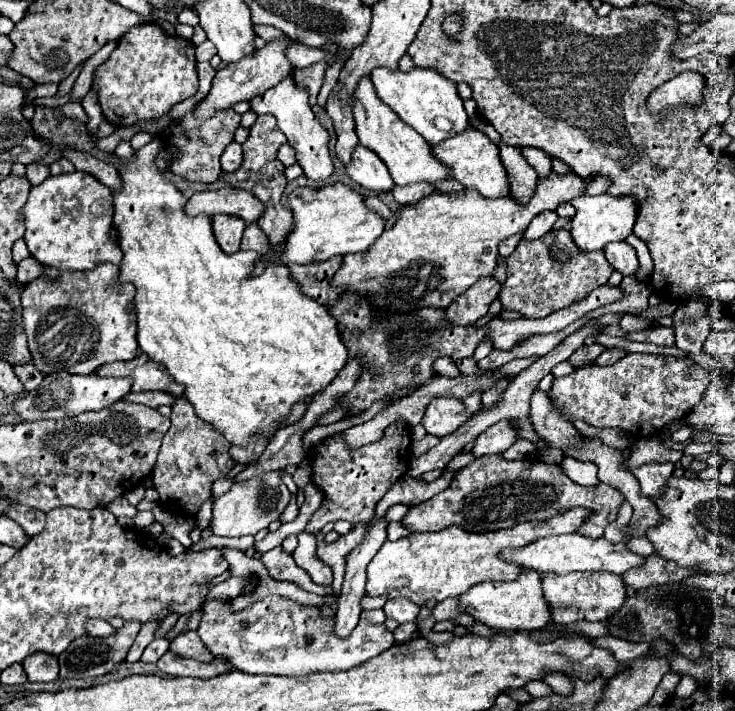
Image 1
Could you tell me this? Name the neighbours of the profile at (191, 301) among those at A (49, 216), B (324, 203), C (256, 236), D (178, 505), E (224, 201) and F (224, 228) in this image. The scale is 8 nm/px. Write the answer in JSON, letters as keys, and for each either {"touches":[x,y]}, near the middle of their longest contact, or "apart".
{"A":{"touches":[113,208]},"B":{"touches":[266,268]},"C":{"touches":[250,249]},"D":{"touches":[206,421]},"E":{"touches":[191,215]},"F":{"touches":[218,243]}}

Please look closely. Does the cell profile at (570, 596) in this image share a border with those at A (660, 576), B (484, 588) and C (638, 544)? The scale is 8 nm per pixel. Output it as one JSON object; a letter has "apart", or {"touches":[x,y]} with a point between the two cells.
{"A":{"touches":[623,580]},"B":{"touches":[546,599]},"C":"apart"}

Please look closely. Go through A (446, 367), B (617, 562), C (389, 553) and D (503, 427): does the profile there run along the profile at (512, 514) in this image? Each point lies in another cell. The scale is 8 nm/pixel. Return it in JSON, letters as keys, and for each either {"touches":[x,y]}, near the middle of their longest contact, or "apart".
{"A":"apart","B":{"touches":[588,537]},"C":{"touches":[512,526]},"D":{"touches":[488,453]}}

